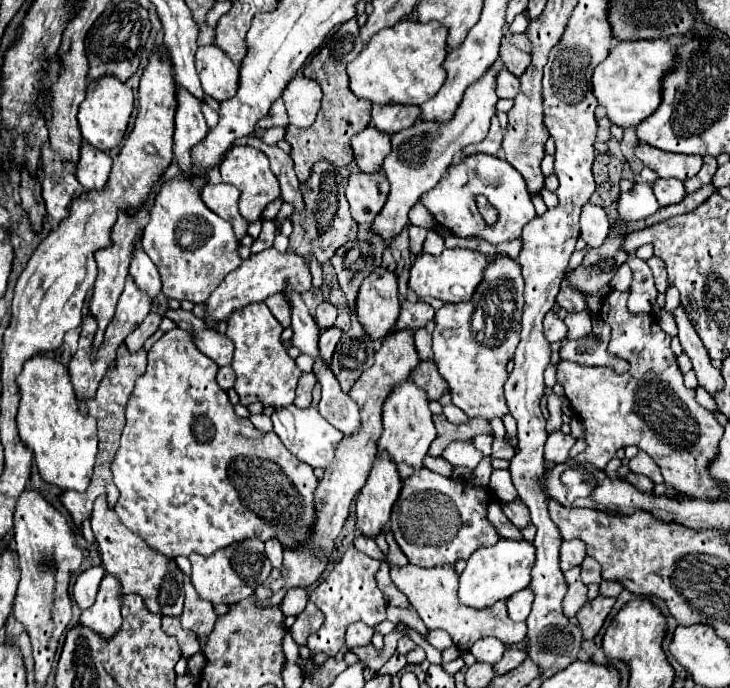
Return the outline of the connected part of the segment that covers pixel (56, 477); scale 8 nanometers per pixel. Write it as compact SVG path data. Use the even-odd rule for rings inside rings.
M37 355L23 365L17 385L21 391L17 411L19 435L33 451L41 479L59 487L61 491L83 491L93 475L97 455L97 425L93 417L79 411L67 369L55 359Z

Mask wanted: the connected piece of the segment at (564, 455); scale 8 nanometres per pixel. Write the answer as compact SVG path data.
M561 431L551 433L545 441L545 461L547 463L561 463L569 459L569 449L575 445L573 435L565 435Z

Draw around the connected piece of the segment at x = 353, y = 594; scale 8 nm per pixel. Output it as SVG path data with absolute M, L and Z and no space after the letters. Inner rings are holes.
M349 547L343 553L341 561L331 569L329 577L325 581L321 581L317 585L317 589L311 591L309 599L325 615L325 623L321 625L321 629L307 639L307 647L311 651L319 651L319 653L325 653L327 657L335 657L343 645L345 631L351 623L363 621L365 625L375 627L387 619L385 617L387 603L383 599L383 593L377 587L377 581L375 581L375 573L379 571L379 565L381 565L381 561L367 557L365 553L357 551L355 547Z

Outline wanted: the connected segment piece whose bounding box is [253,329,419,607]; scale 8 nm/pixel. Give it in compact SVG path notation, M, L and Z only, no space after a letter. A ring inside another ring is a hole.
M397 331L383 339L381 349L375 353L375 363L355 381L355 385L349 391L349 397L357 403L361 413L361 427L349 435L343 437L337 445L333 461L323 469L323 479L319 481L317 489L313 491L313 507L315 507L315 521L311 525L311 533L301 543L283 549L283 563L281 567L273 569L269 577L255 589L255 601L259 607L277 607L281 605L285 593L293 587L311 587L321 573L327 567L329 555L333 551L333 541L341 533L347 515L349 505L353 497L361 491L365 485L365 477L369 477L369 469L377 455L377 439L383 433L383 421L381 421L381 409L387 399L387 393L391 393L393 385L403 383L409 379L411 371L417 367L417 351L413 349L413 331Z

